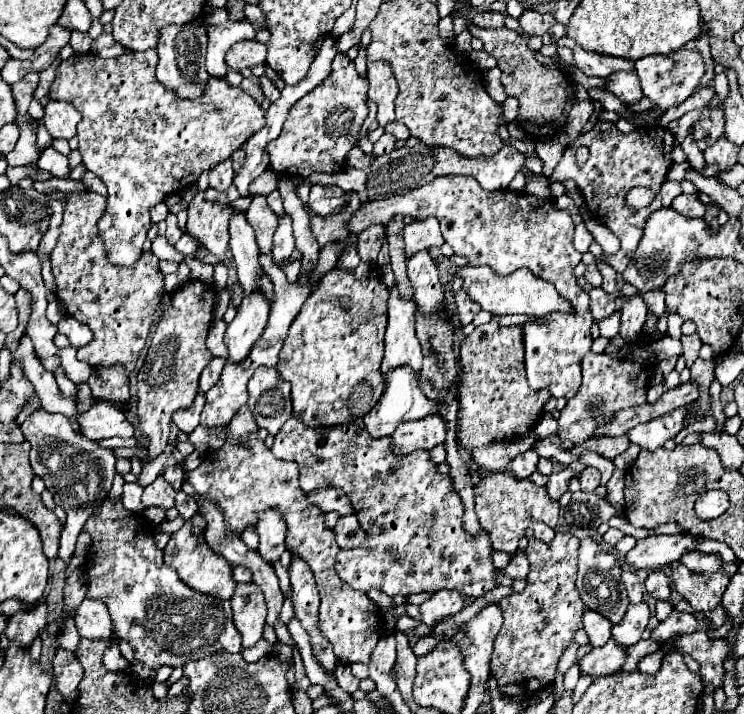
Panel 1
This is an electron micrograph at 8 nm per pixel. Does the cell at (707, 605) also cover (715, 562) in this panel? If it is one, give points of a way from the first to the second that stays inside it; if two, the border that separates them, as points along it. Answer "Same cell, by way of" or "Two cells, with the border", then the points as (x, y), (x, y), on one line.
Two cells, with the border (680, 560), (683, 565), (697, 573), (711, 574), (722, 568)

